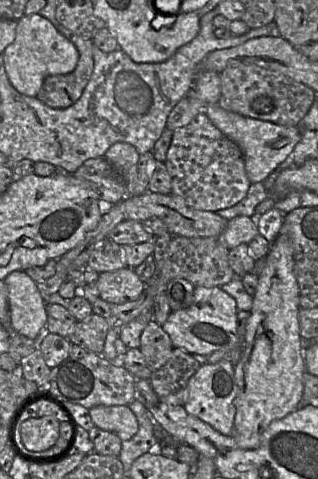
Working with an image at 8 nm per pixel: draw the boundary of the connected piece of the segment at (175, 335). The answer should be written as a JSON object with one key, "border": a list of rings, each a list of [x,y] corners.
{"border":[[[197,286],[192,304],[171,311],[161,327],[170,337],[173,347],[206,357],[214,351],[228,352],[228,361],[235,365],[241,355],[237,312],[235,299],[220,287]]]}

